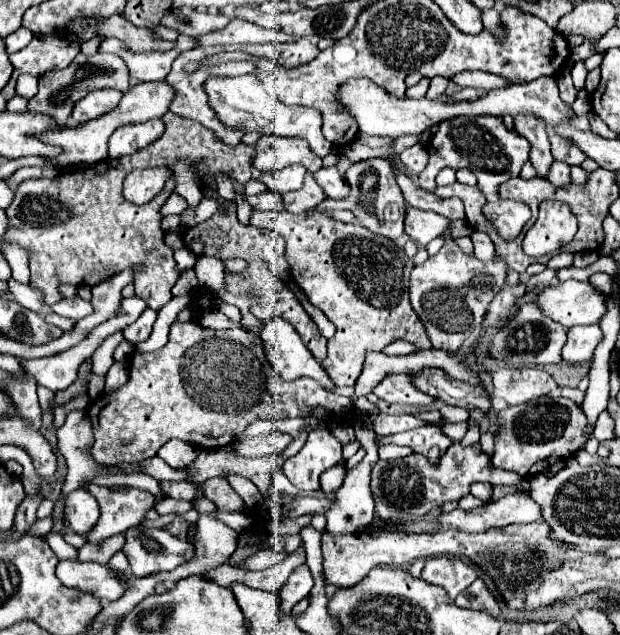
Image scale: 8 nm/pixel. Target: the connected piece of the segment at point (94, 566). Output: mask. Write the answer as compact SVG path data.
M61 561L57 565L57 579L65 587L81 589L91 593L99 601L115 601L125 593L125 585L113 569L99 563L81 563L81 561Z

